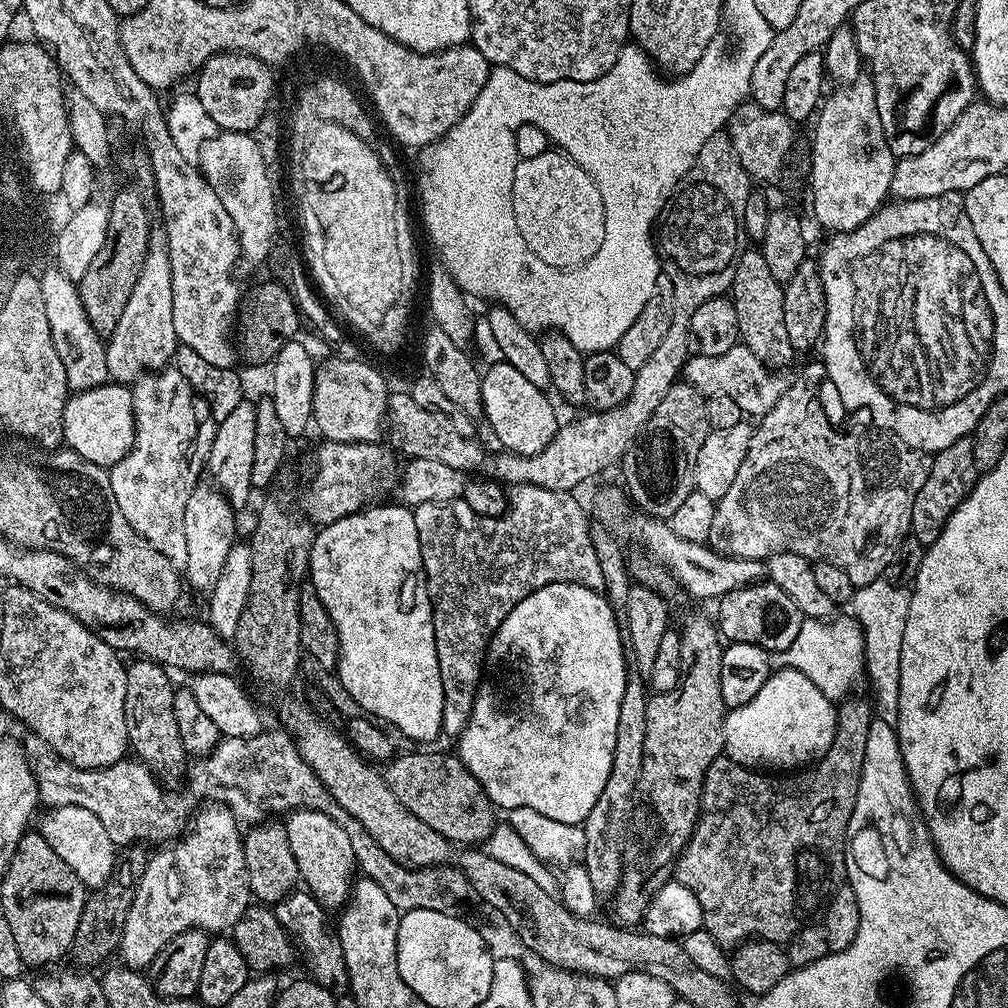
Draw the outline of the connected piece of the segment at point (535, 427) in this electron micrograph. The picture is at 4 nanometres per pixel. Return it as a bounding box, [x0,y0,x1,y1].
[481,360,560,456]

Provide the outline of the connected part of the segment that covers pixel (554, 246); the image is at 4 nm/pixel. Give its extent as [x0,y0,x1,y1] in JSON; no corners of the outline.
[512,150,605,268]

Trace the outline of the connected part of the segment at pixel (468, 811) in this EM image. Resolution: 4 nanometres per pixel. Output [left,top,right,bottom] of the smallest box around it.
[382,753,498,846]

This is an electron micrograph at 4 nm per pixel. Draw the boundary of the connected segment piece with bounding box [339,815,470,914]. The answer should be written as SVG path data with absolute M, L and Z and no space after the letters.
M341 815L339 822L350 838L359 871L367 879L378 882L378 886L382 886L382 891L390 897L390 902L394 902L394 906L402 914L410 910L438 910L439 912L447 912L455 909L455 904L462 903L467 896L470 896L468 879L460 871L459 867L403 868L401 864L391 860L377 846L374 838L370 838L368 831L353 816Z

